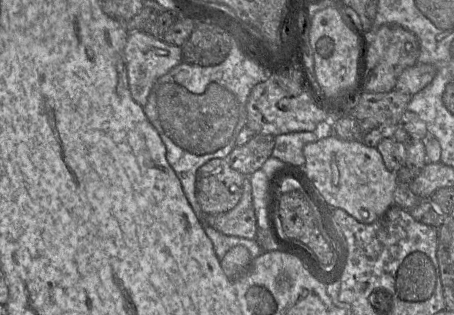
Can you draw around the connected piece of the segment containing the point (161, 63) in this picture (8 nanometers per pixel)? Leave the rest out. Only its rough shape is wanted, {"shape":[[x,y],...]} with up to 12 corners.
{"shape":[[128,34],[130,93],[141,107],[157,79],[182,62],[180,46]]}

